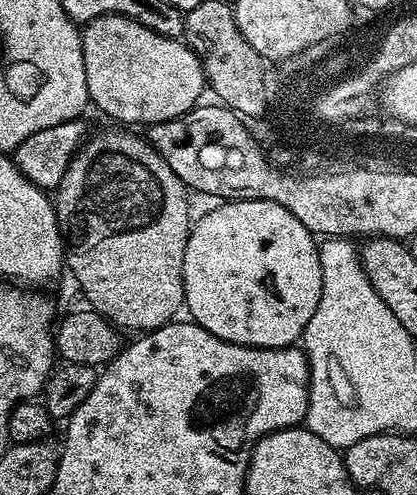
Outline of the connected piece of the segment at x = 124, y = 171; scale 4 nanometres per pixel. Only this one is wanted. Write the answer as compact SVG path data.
M106 130L94 136L92 134L80 146L72 158L68 170L64 170L64 178L60 178L60 186L53 189L52 199L58 219L58 229L62 232L62 243L65 248L64 264L68 272L74 275L79 290L86 295L86 304L117 329L125 330L127 328L128 331L134 332L130 334L145 334L154 328L171 323L183 311L186 295L184 294L182 271L184 270L184 250L188 246L192 227L192 215L190 216L190 200L186 197L188 185L174 173L172 166L168 166L168 162L164 162L164 158L145 137L140 138L130 133L133 132L130 130L120 130Z

